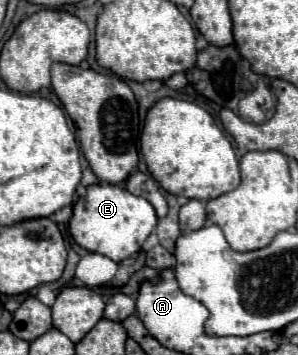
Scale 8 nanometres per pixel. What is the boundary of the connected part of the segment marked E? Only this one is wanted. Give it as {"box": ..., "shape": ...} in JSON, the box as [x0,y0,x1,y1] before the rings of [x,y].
{"box":[69,183,157,263],"shape":[[[99,183],[89,185],[87,195],[73,205],[69,231],[79,247],[91,253],[107,255],[109,259],[115,259],[115,263],[121,263],[123,259],[137,255],[141,251],[145,239],[155,229],[155,225],[157,215],[147,199],[131,195],[127,189],[119,185]]]}

